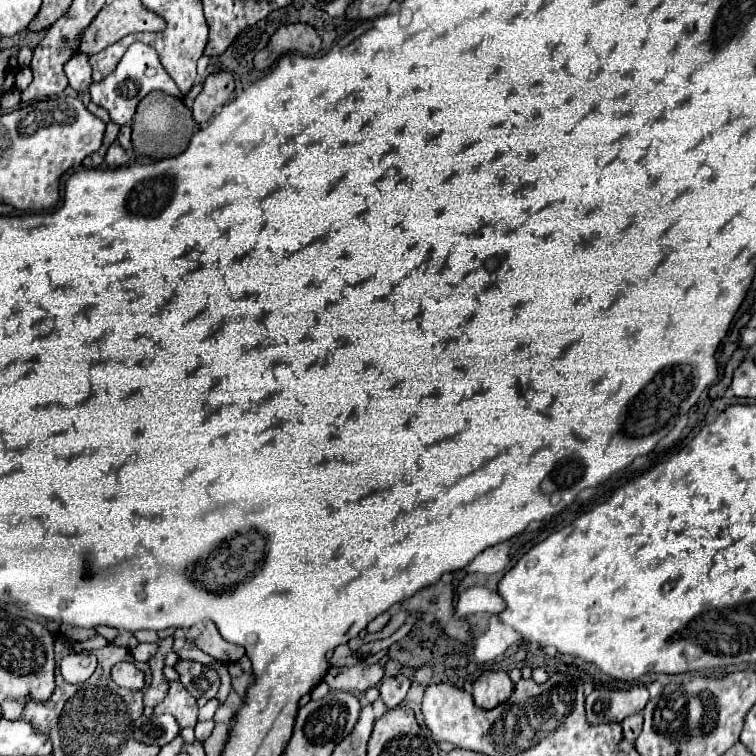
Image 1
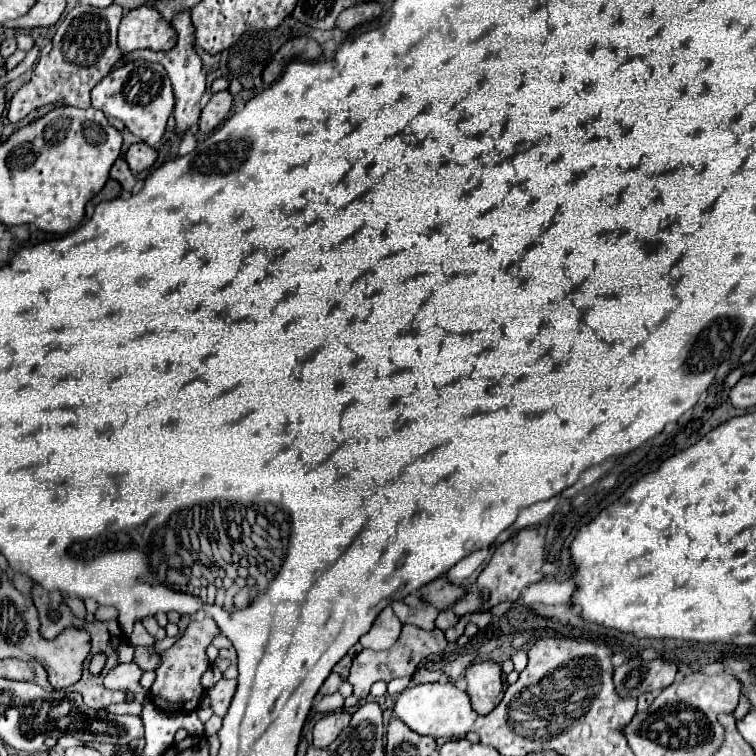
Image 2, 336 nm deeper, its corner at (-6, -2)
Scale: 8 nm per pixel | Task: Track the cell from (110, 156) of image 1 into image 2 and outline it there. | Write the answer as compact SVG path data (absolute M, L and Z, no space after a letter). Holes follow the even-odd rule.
M118 158L114 162L114 166L110 168L110 176L116 178L126 192L132 192L134 184L136 184L136 178L134 178L134 174L132 174L132 170L130 170L130 166L128 166L128 162L124 158Z

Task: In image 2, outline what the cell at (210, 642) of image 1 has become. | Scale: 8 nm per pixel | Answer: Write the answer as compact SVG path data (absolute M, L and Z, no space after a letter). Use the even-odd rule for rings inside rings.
M206 616L204 620L192 620L188 624L182 638L162 654L162 664L156 670L156 680L150 688L154 706L158 706L164 712L178 712L178 714L186 714L186 712L192 712L198 708L202 692L204 692L204 688L200 684L200 676L208 668L206 648L212 644L212 640L218 634L220 634L220 630L210 616Z

